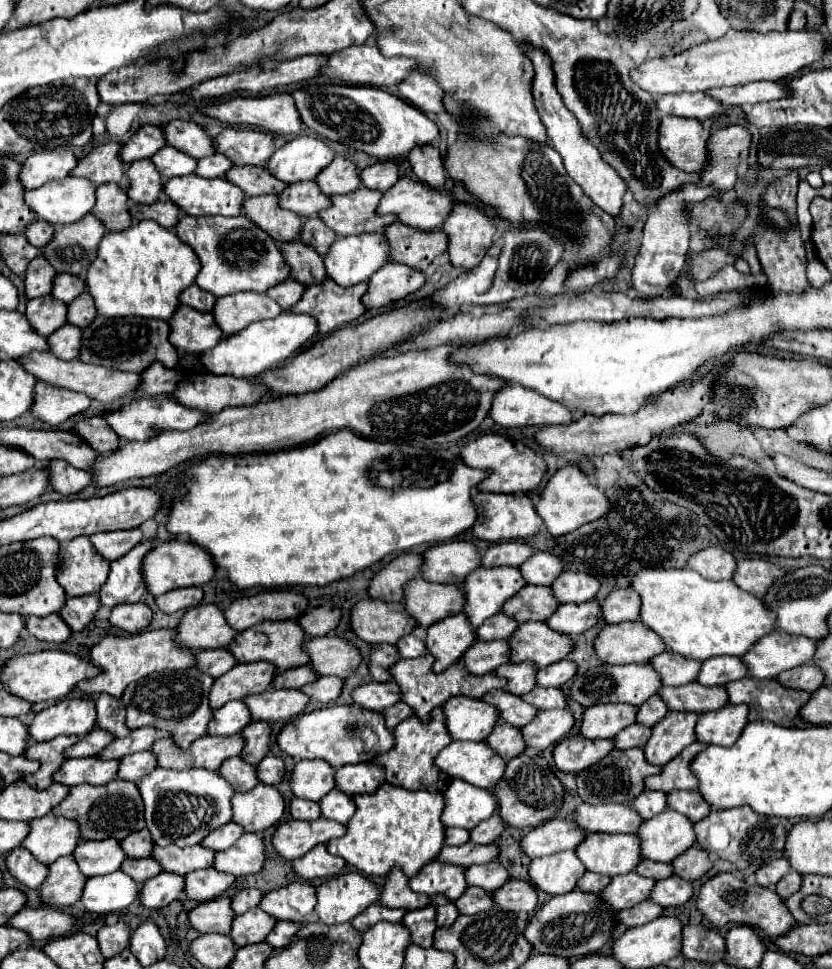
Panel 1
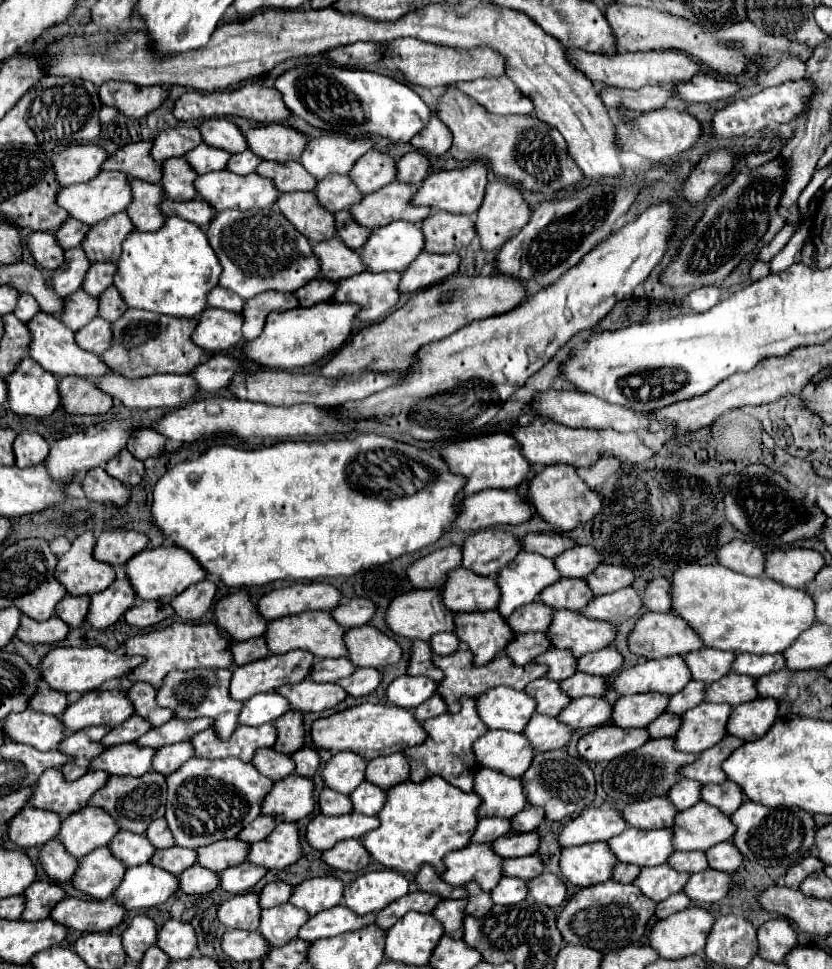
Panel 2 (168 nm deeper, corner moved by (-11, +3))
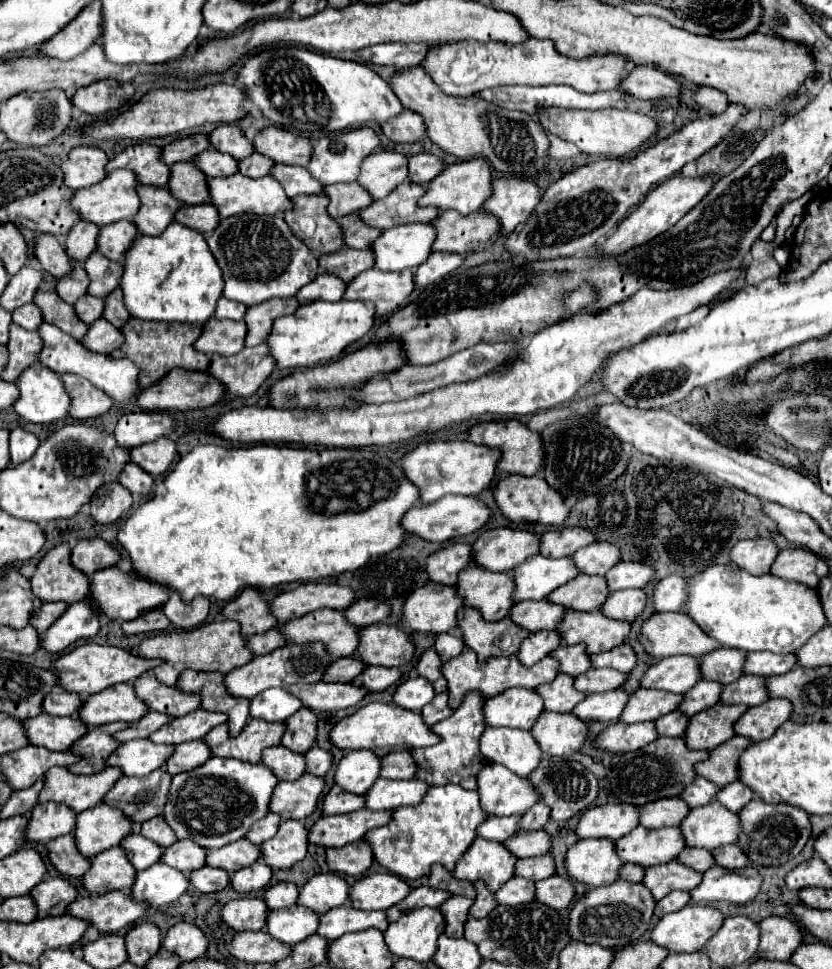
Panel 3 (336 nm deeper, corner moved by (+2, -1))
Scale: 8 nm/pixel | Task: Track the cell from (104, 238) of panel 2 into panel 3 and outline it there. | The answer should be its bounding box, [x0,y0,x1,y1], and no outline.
[98,220,140,260]

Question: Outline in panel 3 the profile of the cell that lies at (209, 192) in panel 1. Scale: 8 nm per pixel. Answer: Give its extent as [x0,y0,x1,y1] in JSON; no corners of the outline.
[208,174,292,218]

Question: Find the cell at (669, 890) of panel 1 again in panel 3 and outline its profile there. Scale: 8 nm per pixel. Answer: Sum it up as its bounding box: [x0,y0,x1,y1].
[690,866,762,904]

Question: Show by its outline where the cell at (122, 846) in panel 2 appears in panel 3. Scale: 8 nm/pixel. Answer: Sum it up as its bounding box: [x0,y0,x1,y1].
[120,834,164,870]

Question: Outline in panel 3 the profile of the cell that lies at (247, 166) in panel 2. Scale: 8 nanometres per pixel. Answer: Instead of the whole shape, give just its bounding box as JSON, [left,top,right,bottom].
[238,152,274,178]

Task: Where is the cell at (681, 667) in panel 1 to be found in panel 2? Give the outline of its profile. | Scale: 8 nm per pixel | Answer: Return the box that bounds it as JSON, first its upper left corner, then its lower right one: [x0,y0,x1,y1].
[683,648,735,684]

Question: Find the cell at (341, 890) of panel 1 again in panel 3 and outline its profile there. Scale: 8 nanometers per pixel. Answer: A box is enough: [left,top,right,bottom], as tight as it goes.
[350,874,410,910]

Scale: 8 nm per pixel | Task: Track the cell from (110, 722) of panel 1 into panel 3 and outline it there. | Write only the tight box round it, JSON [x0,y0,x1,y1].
[134,674,200,716]

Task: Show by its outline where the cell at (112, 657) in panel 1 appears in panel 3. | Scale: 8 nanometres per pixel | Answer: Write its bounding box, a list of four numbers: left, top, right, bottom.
[138,620,254,686]

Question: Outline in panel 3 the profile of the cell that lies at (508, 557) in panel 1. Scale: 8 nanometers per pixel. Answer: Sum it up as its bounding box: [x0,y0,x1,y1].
[540,528,594,558]

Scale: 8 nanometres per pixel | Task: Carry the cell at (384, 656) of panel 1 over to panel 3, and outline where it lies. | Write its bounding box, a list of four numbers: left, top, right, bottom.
[416,648,446,692]

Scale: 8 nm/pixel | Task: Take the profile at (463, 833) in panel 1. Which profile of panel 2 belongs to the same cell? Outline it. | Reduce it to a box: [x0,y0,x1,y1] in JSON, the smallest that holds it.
[471,818,511,844]

